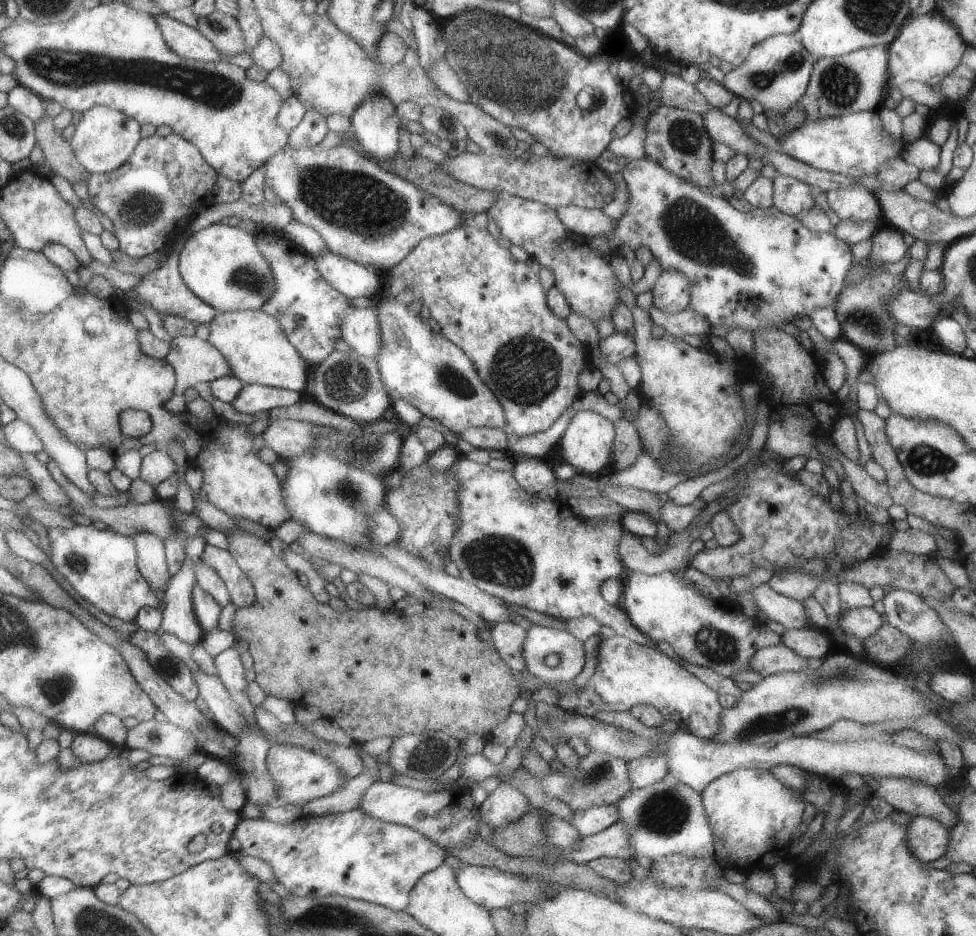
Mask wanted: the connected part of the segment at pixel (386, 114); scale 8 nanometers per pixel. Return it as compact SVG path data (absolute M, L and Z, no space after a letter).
M382 96L364 98L351 117L356 142L382 166L392 162L399 153L399 117L395 106Z

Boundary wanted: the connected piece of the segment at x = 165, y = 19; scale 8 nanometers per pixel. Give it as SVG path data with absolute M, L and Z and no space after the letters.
M166 13L154 16L156 24L160 26L162 35L168 48L174 50L180 57L204 62L230 62L234 66L248 69L255 64L249 53L224 56L220 50L208 41L196 28L186 26L178 20L173 20Z

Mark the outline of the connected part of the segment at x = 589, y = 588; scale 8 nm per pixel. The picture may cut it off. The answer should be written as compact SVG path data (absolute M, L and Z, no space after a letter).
M463 455L450 466L450 470L460 482L458 526L450 542L450 560L458 566L464 581L508 604L516 604L563 621L592 616L619 636L641 646L657 648L657 643L640 632L624 610L610 605L601 594L602 582L610 578L620 579L624 572L625 567L618 553L618 544L625 531L620 521L608 520L610 516L583 518L574 514L568 504L561 500L538 500L517 484L513 471L496 471L489 465L472 462Z

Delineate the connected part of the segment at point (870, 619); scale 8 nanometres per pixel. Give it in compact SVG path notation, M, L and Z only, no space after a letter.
M860 607L846 611L839 620L843 633L853 633L866 640L883 626L882 616L873 607Z

